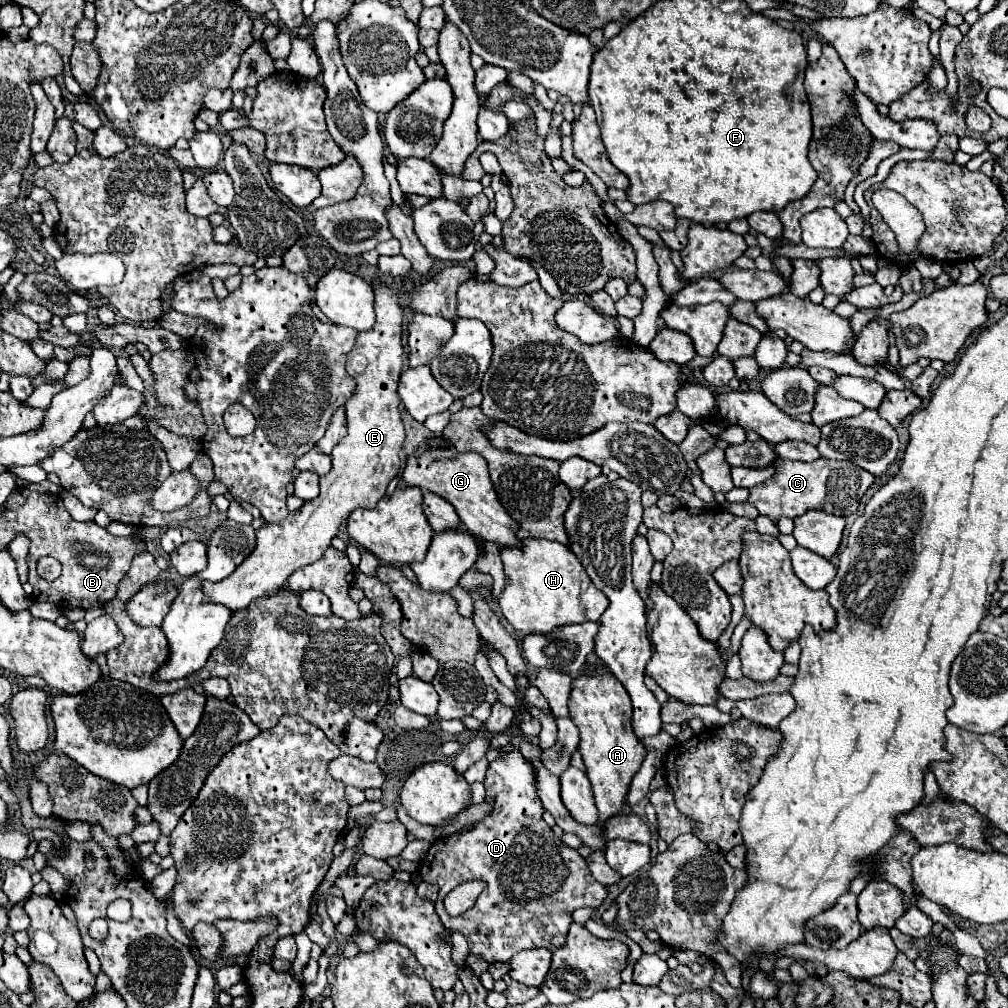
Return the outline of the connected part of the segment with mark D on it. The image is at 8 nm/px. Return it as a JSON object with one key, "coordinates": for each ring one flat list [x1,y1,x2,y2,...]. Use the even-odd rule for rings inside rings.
{"coordinates":[[517,747,489,763,483,783,487,789,487,799,493,799,491,813,485,815,481,821,473,823,471,829,465,833,453,833,449,837,435,839,427,857,419,865,419,877,425,883,439,885,439,899,435,901,435,909,443,925,447,929,459,929,469,941,469,951,473,955,481,955,487,963,509,961,513,953,521,949,543,947,547,951,557,951,565,945,565,935,571,925,571,913,577,907,597,909,607,897,607,889,593,879,585,859,575,849,567,847,561,839,557,839,553,835,553,829,543,821,545,809,537,795,535,767,531,759,527,759],[471,879,483,879,487,887,467,913,459,917,449,917,443,907,443,897,457,885]]}

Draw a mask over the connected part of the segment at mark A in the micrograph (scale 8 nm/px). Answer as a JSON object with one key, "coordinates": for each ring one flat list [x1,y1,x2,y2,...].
{"coordinates":[[599,663,593,669,585,667,583,675,573,679,569,711,571,721,581,733,579,753,583,755,583,763,587,767,587,777,593,787,599,819,605,821,623,811,631,777,637,773,647,753,631,729,631,699,621,681,611,675,603,663]]}

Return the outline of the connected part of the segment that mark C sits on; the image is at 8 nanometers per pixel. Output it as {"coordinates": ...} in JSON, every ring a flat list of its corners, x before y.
{"coordinates":[[821,457,817,461,803,463,779,459,777,473,765,483,749,489,749,503,759,511,759,515,769,517,771,521,779,521,781,517,795,519,797,515,803,515,809,509,849,517,857,511,859,499,865,495,873,481,875,477,871,473,849,461,829,461]]}

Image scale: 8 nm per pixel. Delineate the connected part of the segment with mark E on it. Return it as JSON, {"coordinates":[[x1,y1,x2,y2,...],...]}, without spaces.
{"coordinates":[[379,277,373,279,373,289,375,289,377,321,375,321,373,329,357,335,357,341,347,355,347,373,355,379,357,389,353,393,353,399,349,399,345,403,347,437,341,439,341,443,337,443,337,447,333,449,333,469,329,471,329,475,319,479,321,493,315,499,305,501,301,505,301,509,297,509,293,515,289,515,289,519,285,519,285,523,279,523,279,525,265,523,257,531,257,543,255,543,253,553,227,579,217,581,217,583,211,583,211,581,201,583,201,591,211,603,219,603,219,605,229,607,229,611,237,611,237,609,245,609,251,601,255,601,259,597,275,595,293,571,305,567,307,563,321,559,325,549,331,545,331,539,339,533,341,521,347,519,353,509,373,509,375,503,379,503,379,499,385,495,389,481,393,477,397,477,397,473,401,469,399,451,401,451,403,439,405,439,405,429,403,429,401,409,399,409,401,399,397,395,397,385,399,385,399,377,403,371,401,335,403,335,403,313,405,313,405,309,401,305,399,293,395,289,387,287]]}

